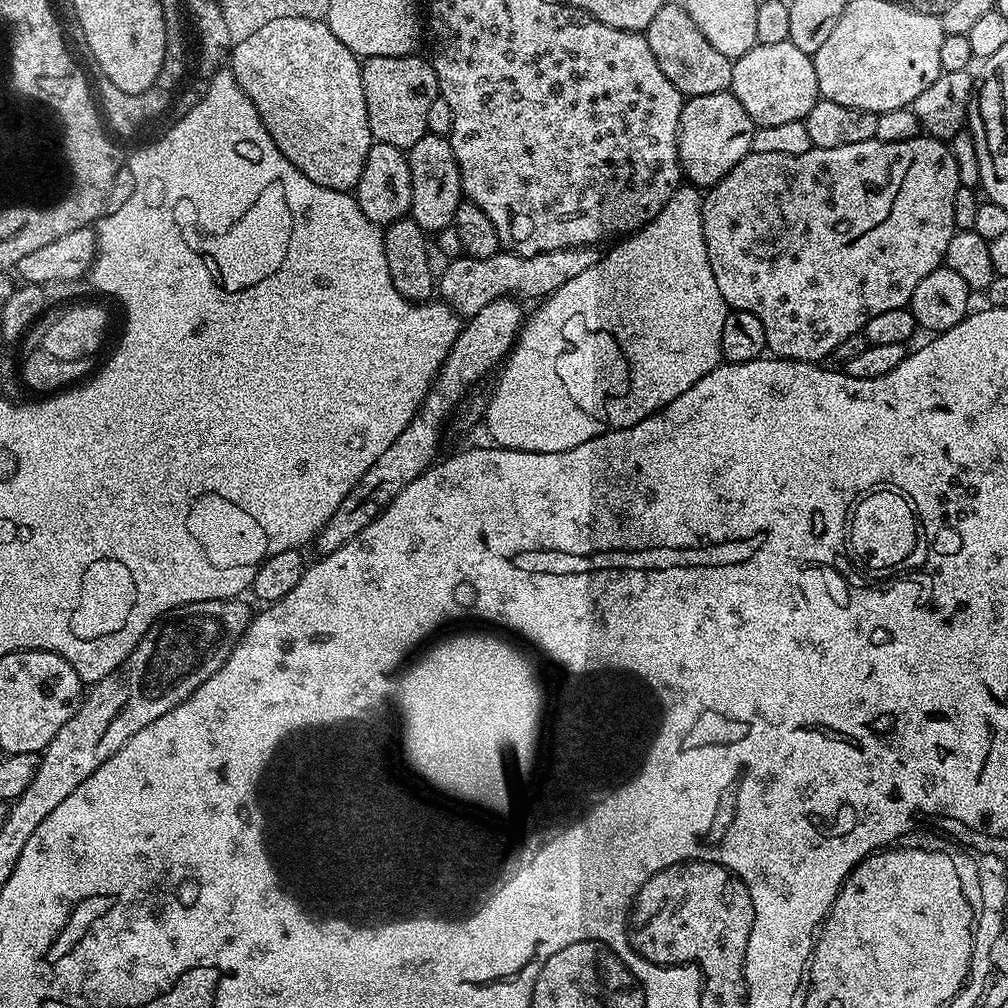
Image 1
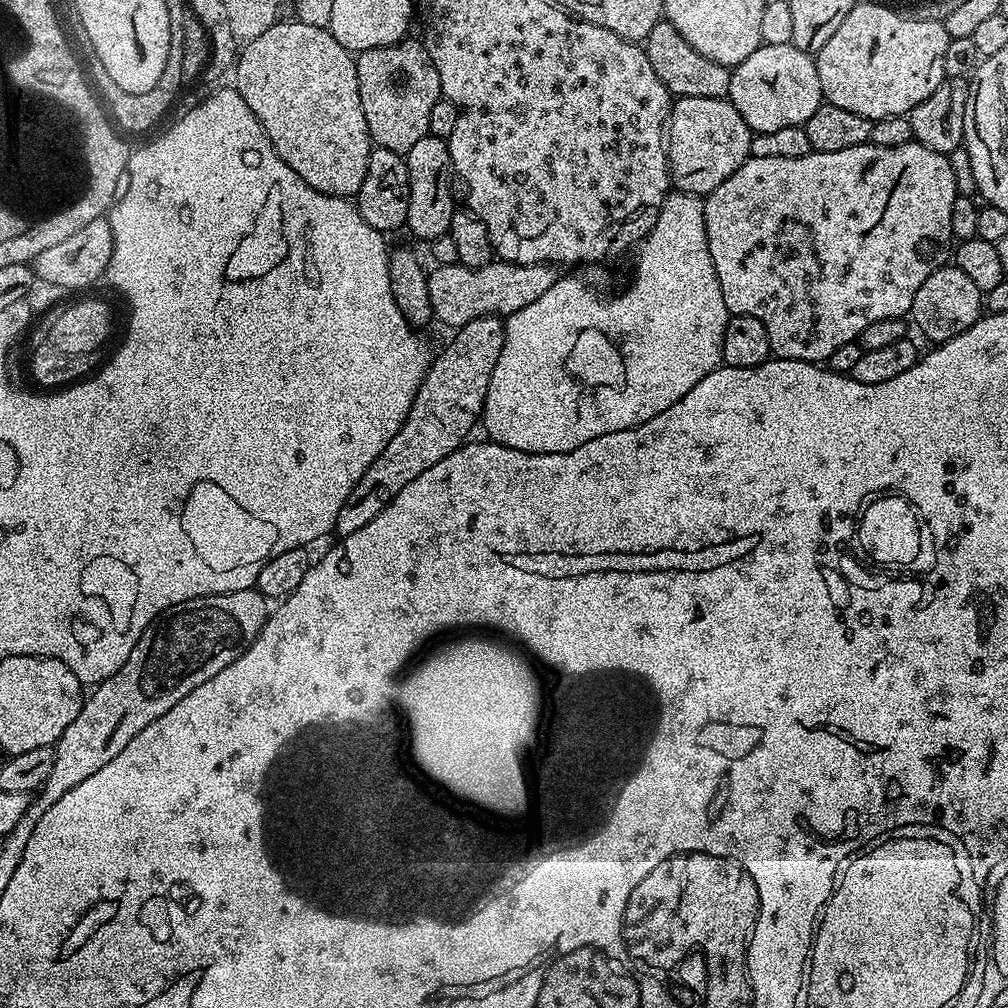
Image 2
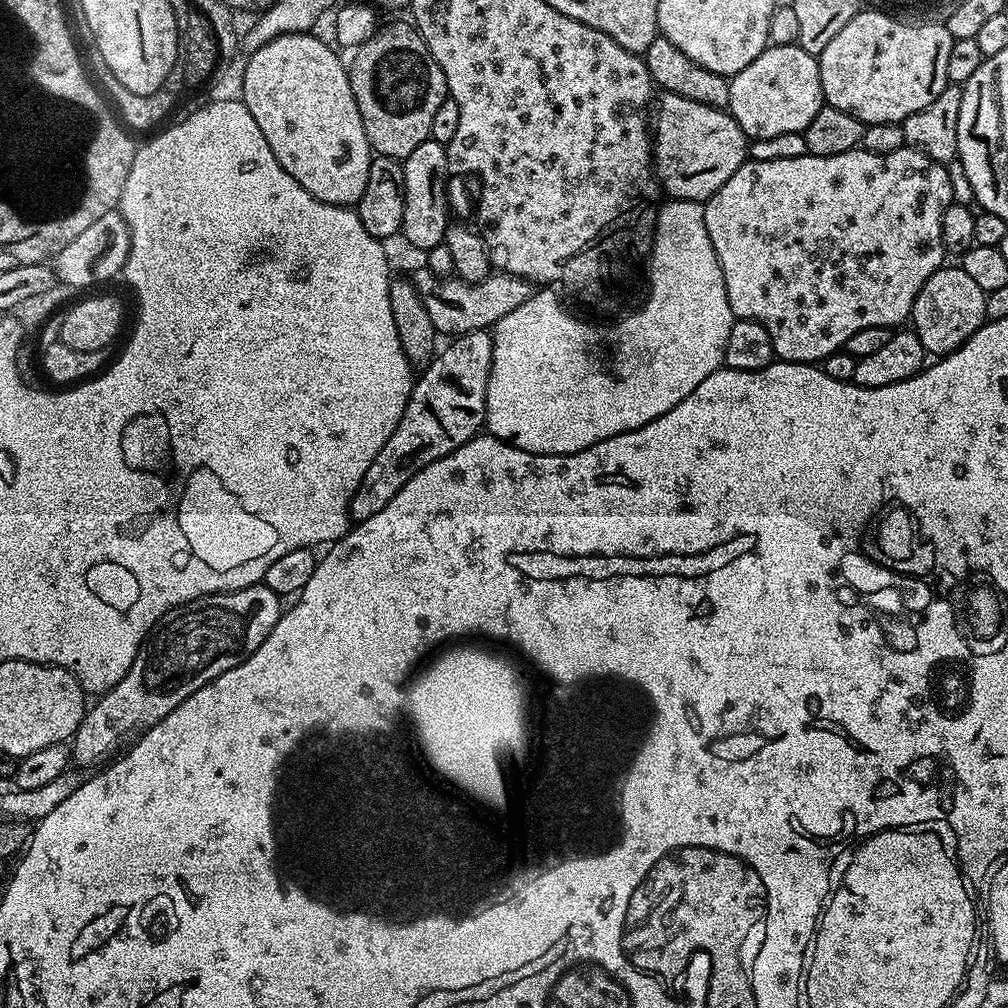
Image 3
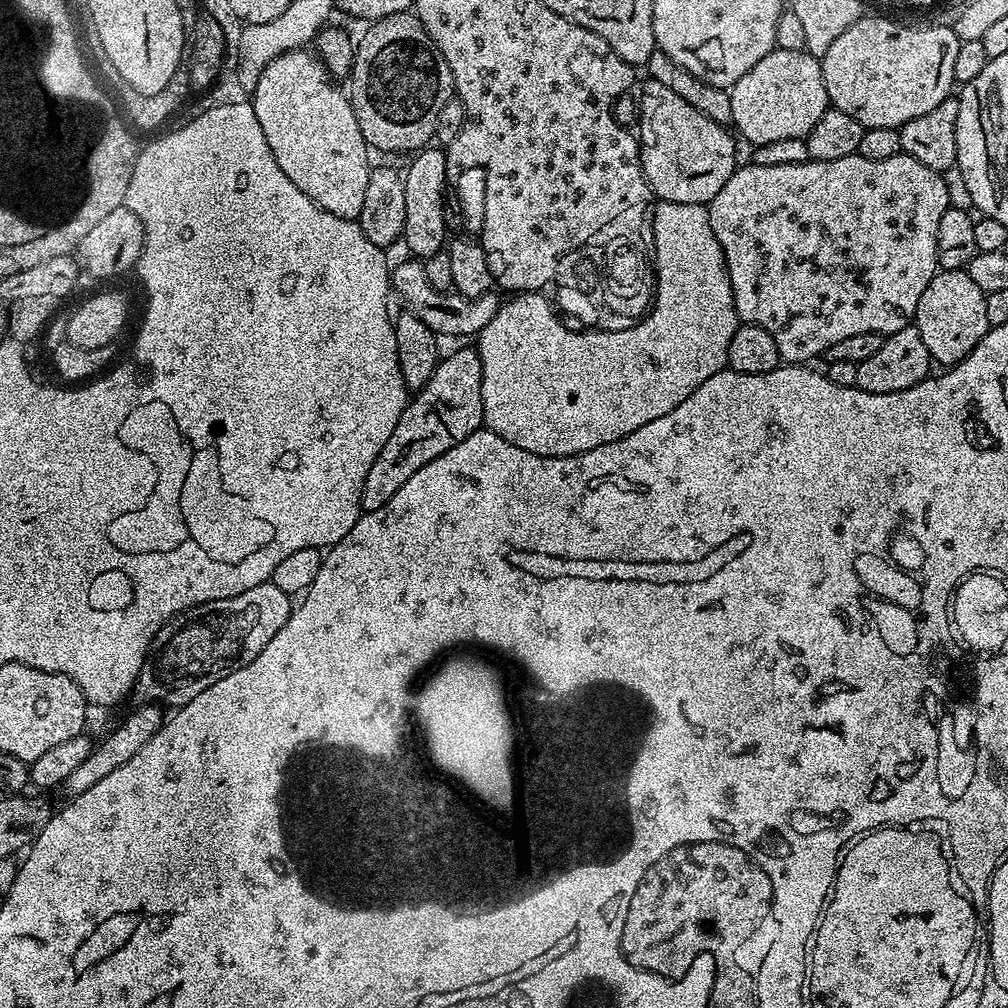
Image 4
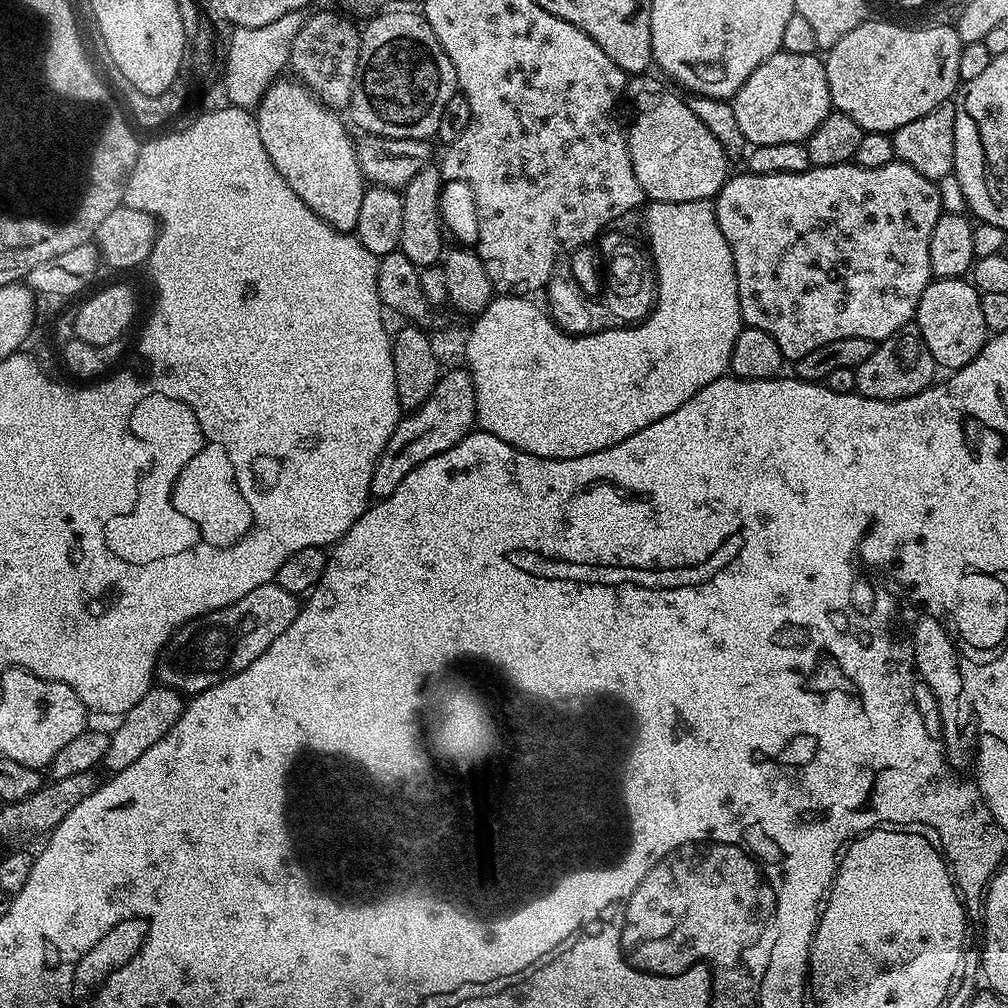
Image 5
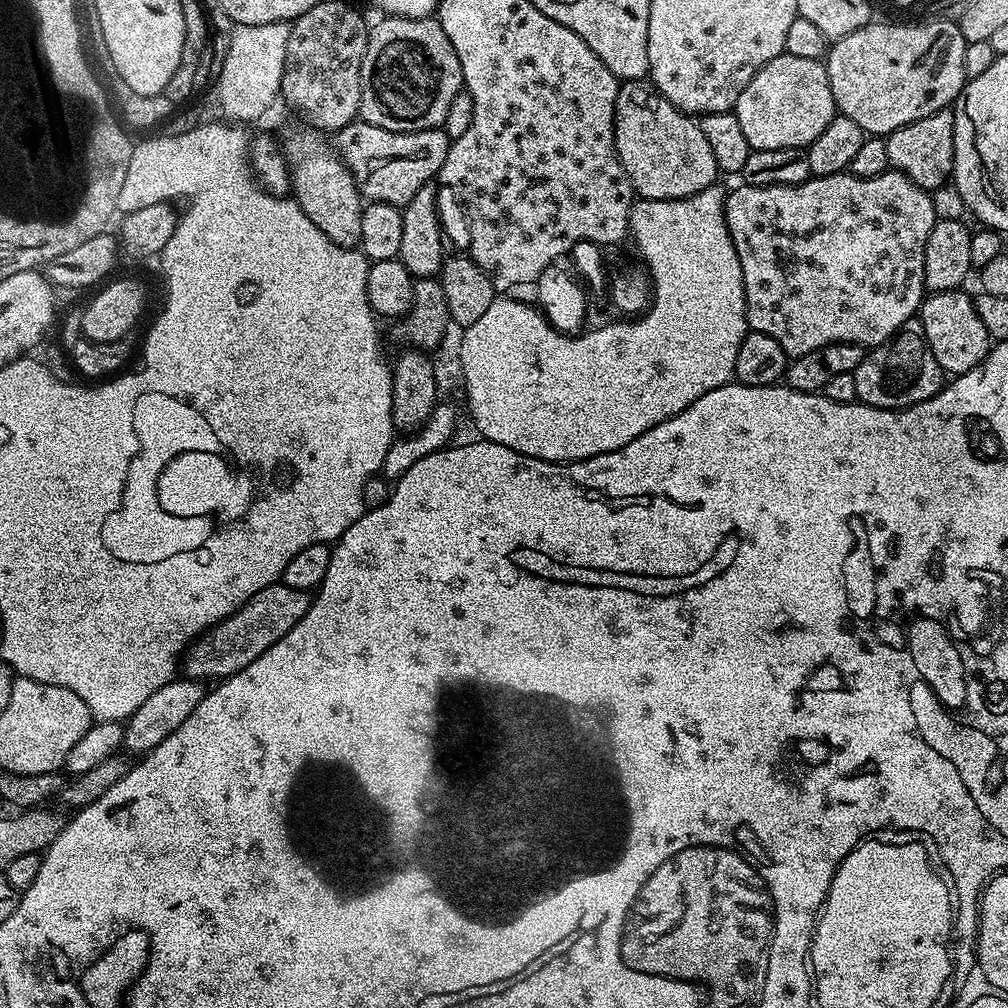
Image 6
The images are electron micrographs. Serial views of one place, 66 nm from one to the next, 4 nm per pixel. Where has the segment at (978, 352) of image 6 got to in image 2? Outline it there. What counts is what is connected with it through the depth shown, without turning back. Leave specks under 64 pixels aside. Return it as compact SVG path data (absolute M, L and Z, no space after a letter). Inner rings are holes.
M937 266L930 278L926 278L922 286L918 286L918 294L914 294L910 320L914 328L916 323L917 330L926 339L932 340L933 345L937 345L970 330L970 326L974 326L974 322L979 320L981 315L982 293L978 286L974 286L974 281L955 266Z

